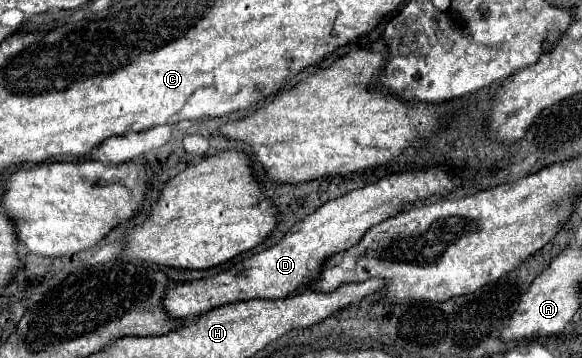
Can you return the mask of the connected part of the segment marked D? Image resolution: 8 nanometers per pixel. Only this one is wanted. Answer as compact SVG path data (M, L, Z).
M447 168L390 173L375 184L363 186L359 190L351 190L341 198L329 200L313 214L297 222L275 246L257 252L253 256L247 256L241 262L241 266L225 270L213 278L169 286L163 296L163 310L171 320L179 322L179 320L197 318L213 308L231 302L253 300L253 298L259 300L287 298L289 294L301 290L313 276L319 274L319 268L327 256L351 248L355 242L361 240L361 236L369 228L373 228L381 220L395 216L399 210L403 210L405 204L413 204L415 200L427 196L441 196L443 192L453 190L457 184L459 182L447 172Z

